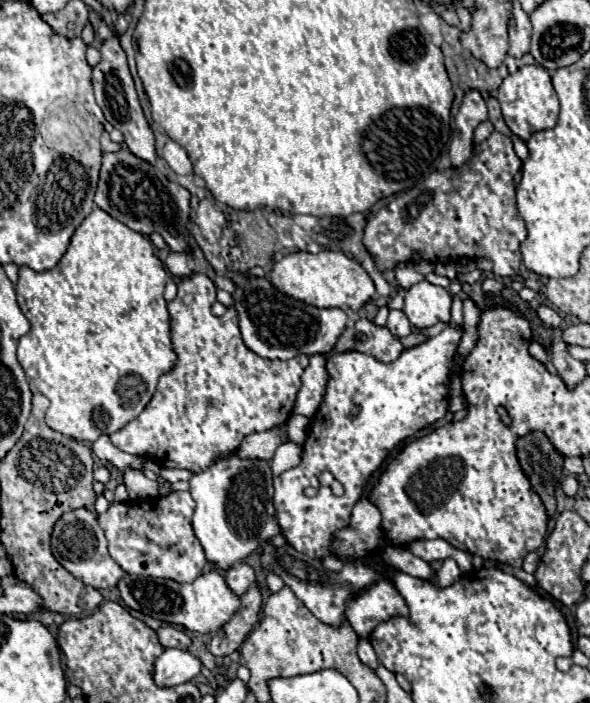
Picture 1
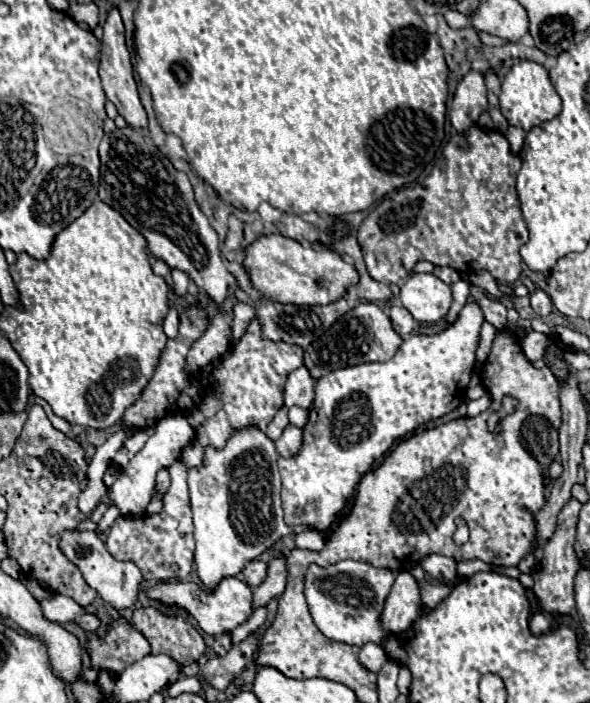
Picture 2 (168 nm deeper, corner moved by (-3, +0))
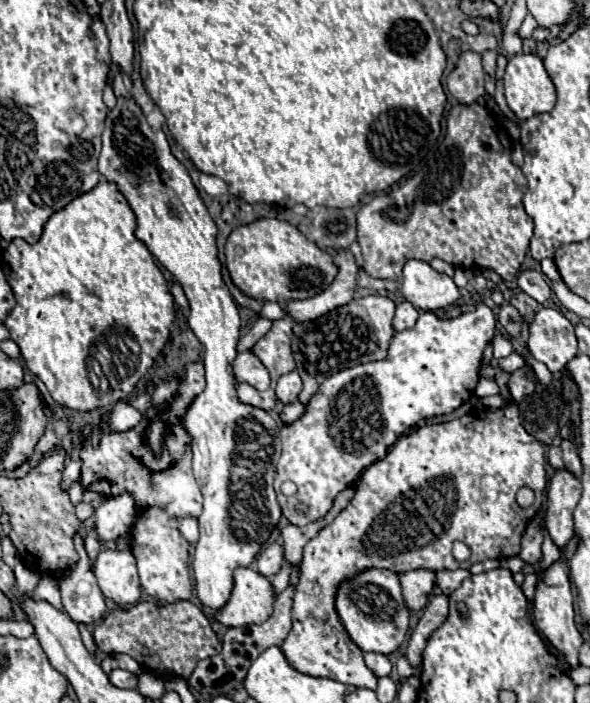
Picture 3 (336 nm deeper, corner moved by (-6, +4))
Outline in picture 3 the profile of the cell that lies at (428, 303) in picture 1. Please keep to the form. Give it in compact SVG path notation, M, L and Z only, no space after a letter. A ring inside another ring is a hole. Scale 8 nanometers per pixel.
M410 259L404 265L404 277L400 285L402 295L418 311L436 311L458 301L460 293L452 277L438 273L426 261Z

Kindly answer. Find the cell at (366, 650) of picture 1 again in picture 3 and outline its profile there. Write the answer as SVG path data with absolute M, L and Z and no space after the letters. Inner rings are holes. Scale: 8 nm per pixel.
M364 653L364 661L368 665L368 669L376 675L376 677L386 677L390 675L390 659L386 655L380 655L380 653Z

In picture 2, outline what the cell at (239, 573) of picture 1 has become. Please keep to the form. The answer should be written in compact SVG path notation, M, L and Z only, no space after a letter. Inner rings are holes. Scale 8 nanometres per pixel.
M257 559L251 561L251 563L247 563L247 567L241 571L241 579L251 589L255 589L265 579L265 575L267 575L267 565L263 561L257 561Z

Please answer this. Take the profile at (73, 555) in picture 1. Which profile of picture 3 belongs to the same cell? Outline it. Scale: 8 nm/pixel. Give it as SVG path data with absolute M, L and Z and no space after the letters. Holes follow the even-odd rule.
M102 549L94 575L104 597L114 599L118 605L138 603L142 597L142 587L136 571L136 559L130 551Z

